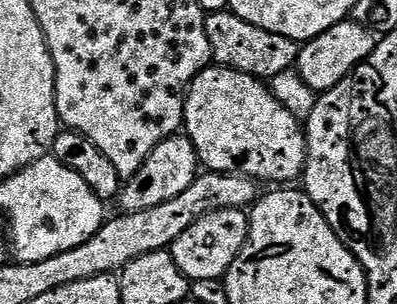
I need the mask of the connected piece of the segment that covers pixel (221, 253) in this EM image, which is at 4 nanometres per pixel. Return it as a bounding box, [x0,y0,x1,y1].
[171,207,249,283]

